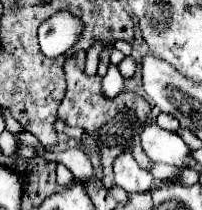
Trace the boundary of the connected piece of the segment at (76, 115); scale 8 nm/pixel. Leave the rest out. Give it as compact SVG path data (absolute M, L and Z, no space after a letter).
M79 51L73 57L69 57L65 61L65 79L67 79L67 95L59 105L57 117L63 119L67 125L71 127L81 127L83 131L87 131L99 151L101 151L101 165L103 165L103 185L109 189L113 187L113 171L111 165L115 161L115 157L127 149L133 149L135 145L139 145L139 135L141 135L141 127L145 127L145 123L149 121L151 115L151 105L135 95L133 91L123 91L119 93L115 99L107 99L101 93L101 83L103 77L101 75L87 75L85 73L85 61L87 61L87 53Z

